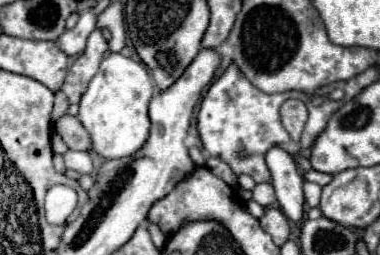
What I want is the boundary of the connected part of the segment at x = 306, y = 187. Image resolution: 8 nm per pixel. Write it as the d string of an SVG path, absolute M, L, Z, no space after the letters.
M305 181L303 183L303 191L305 191L305 203L309 207L317 207L319 205L319 199L321 199L321 187L317 183Z

